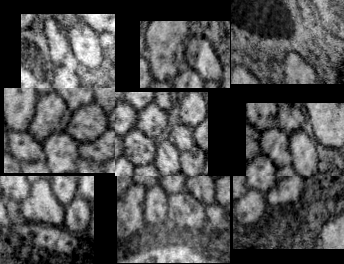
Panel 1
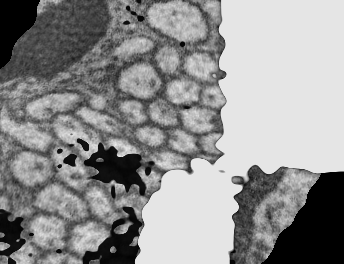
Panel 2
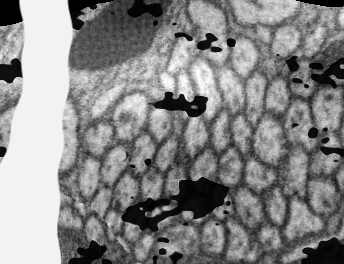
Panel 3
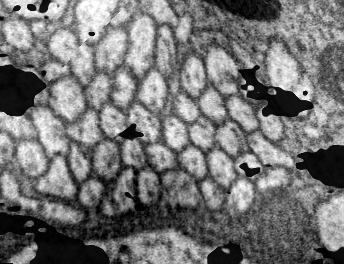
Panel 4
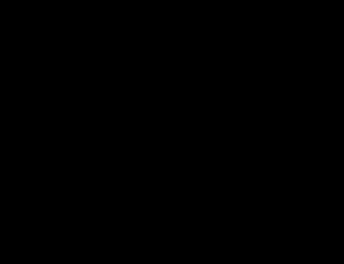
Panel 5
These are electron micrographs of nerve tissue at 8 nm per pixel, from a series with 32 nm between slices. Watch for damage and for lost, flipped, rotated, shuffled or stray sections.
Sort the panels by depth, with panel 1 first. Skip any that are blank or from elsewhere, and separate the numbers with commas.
1, 4, 3, 2

